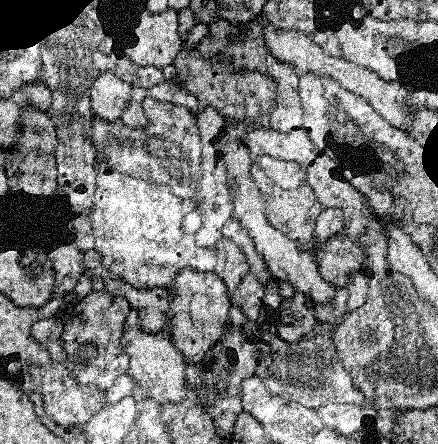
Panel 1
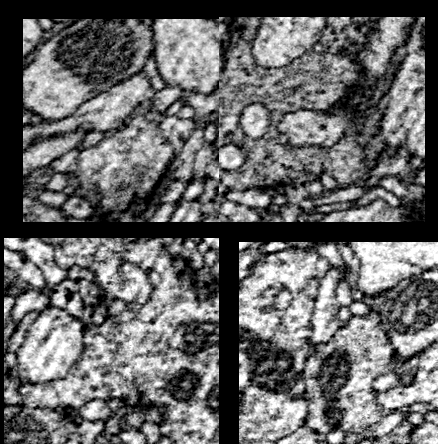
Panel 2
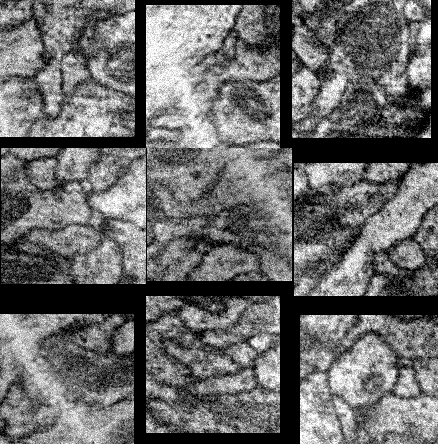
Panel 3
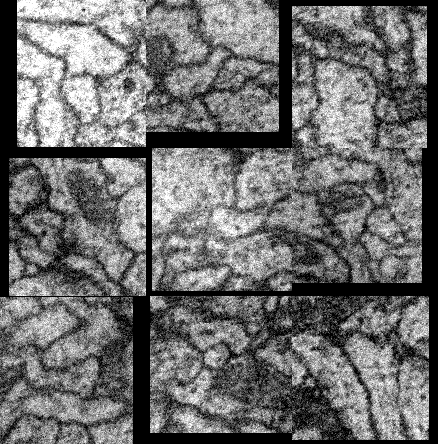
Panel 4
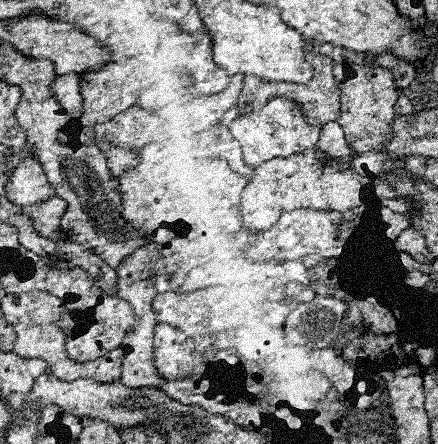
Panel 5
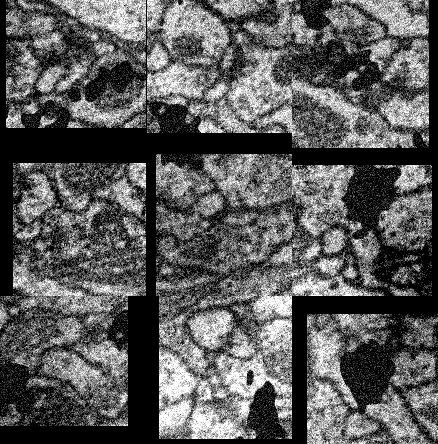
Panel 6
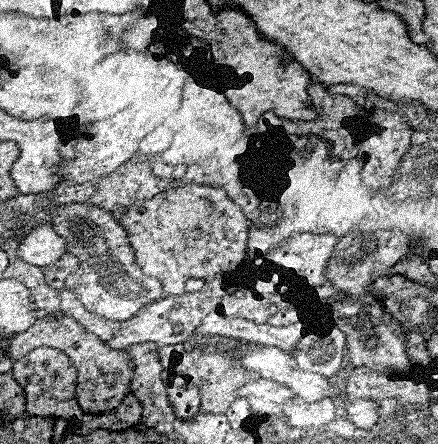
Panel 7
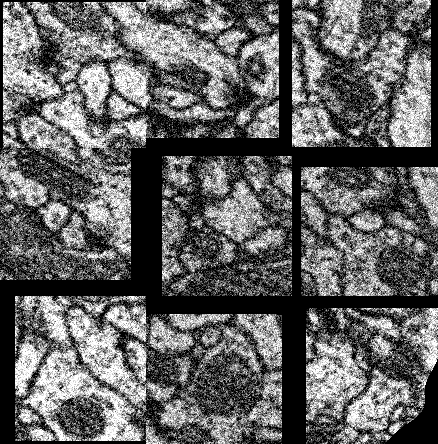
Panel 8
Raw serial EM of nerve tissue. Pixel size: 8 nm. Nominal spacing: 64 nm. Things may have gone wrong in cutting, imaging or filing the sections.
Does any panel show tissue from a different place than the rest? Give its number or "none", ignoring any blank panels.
2

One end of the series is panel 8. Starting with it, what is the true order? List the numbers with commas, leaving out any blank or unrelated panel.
8, 3, 6, 1, 7, 5, 4

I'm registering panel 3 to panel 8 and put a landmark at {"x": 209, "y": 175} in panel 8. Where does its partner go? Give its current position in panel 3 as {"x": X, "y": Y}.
{"x": 69, "y": 30}

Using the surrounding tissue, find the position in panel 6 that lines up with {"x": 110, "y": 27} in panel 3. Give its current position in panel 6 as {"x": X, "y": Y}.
{"x": 297, "y": 205}

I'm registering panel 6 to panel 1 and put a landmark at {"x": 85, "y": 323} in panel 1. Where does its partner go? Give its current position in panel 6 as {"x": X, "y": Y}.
{"x": 257, "y": 77}

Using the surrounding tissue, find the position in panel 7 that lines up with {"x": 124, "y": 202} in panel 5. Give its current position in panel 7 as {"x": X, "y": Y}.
{"x": 130, "y": 255}

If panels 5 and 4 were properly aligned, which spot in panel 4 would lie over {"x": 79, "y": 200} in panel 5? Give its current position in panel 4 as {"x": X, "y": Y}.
{"x": 80, "y": 212}

